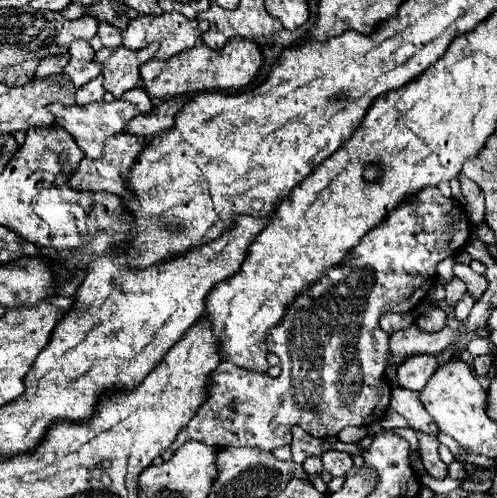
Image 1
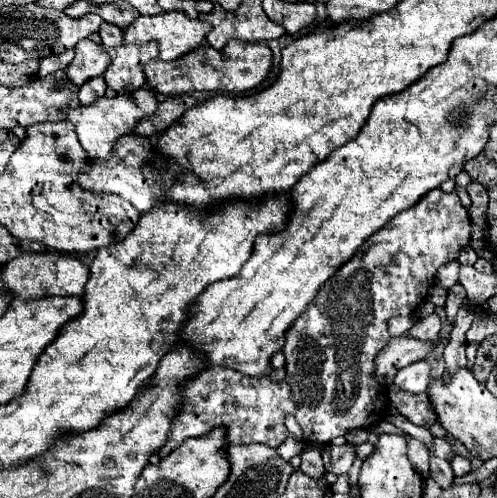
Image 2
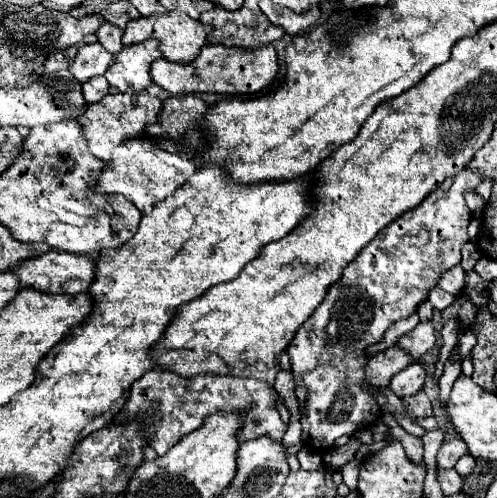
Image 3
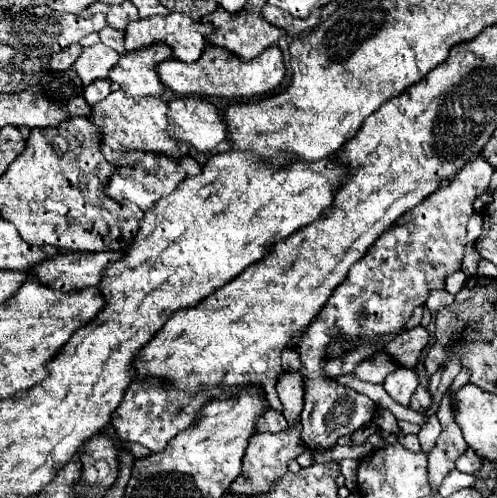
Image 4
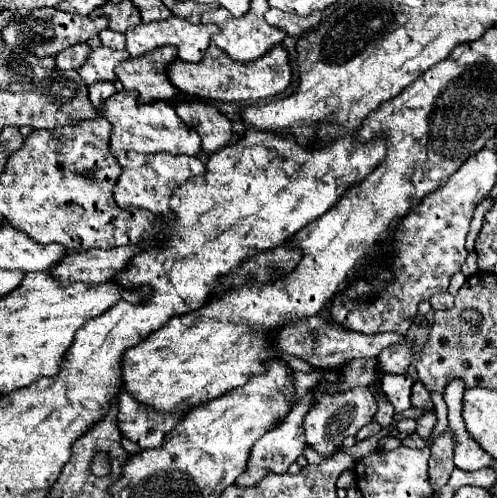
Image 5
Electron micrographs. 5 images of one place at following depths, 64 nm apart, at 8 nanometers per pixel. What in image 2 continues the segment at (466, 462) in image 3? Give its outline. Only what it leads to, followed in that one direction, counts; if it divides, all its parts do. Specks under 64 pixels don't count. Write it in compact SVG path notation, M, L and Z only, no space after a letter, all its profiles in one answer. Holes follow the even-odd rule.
M464 456L454 458L454 460L452 460L452 470L454 470L454 474L456 474L456 476L464 476L464 474L468 474L468 472L472 470L470 460L468 460L468 458L464 458Z

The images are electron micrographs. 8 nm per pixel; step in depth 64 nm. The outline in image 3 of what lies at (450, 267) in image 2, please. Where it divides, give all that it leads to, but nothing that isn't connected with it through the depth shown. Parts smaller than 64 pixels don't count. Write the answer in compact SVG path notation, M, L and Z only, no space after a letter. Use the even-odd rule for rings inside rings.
M456 266L456 268L452 268L452 272L442 276L440 288L444 288L450 294L458 294L464 290L464 278L466 278L466 272L462 270L462 266Z

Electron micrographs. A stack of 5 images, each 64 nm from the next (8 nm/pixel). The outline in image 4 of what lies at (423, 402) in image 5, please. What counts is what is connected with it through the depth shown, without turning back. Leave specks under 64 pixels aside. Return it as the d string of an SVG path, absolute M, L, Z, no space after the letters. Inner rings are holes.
M418 386L418 388L416 388L416 392L412 394L410 408L412 408L412 410L416 410L416 412L422 412L422 410L426 410L426 408L430 406L430 402L432 402L432 398L430 398L428 390L426 390L424 386Z

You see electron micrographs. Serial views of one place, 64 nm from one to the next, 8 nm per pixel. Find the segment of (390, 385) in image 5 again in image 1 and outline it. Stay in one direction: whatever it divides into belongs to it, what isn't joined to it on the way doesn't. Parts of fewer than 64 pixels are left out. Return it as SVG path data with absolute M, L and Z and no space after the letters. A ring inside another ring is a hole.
M412 356L408 362L400 364L396 370L398 384L406 390L422 392L426 382L432 378L432 372L436 372L438 364L434 356Z

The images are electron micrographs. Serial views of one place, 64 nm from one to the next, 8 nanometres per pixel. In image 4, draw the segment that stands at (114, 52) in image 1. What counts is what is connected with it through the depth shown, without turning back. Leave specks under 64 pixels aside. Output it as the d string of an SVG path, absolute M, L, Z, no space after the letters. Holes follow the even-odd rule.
M154 44L152 48L124 54L116 68L112 68L110 80L120 84L120 88L136 100L162 96L168 88L162 84L156 68L168 58L172 58L172 48L168 48L168 44Z

